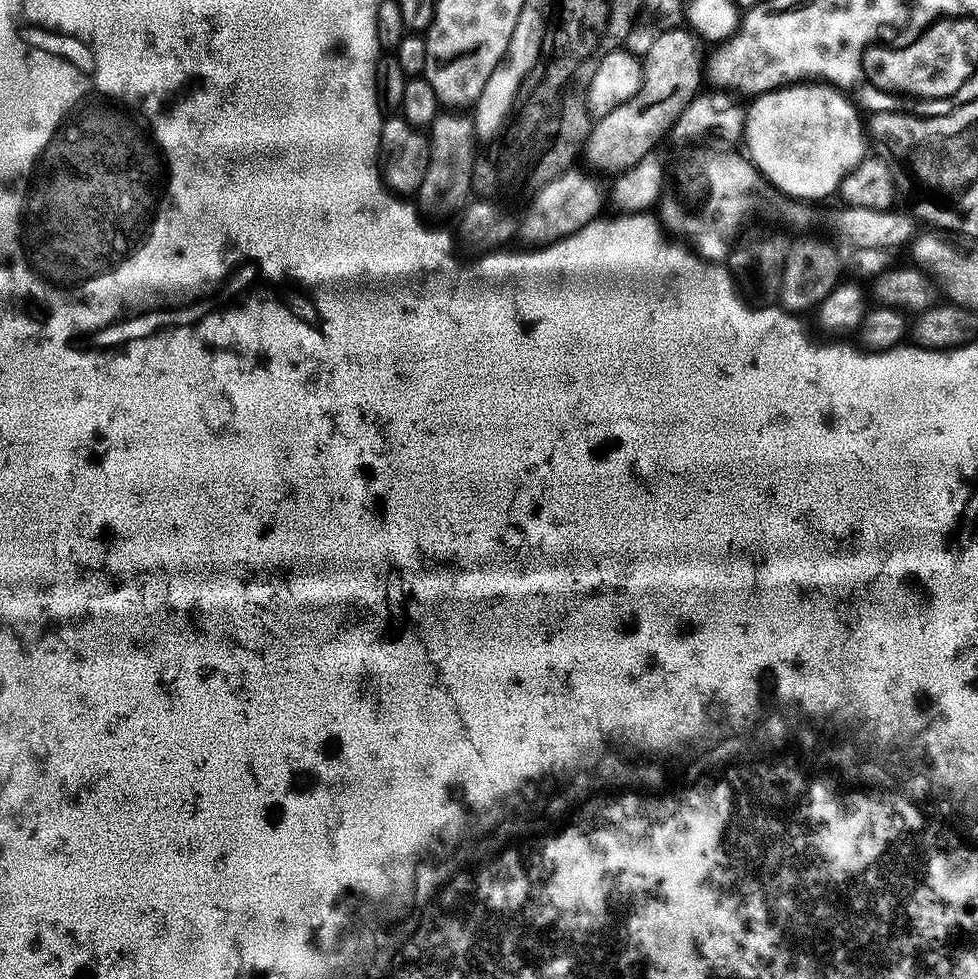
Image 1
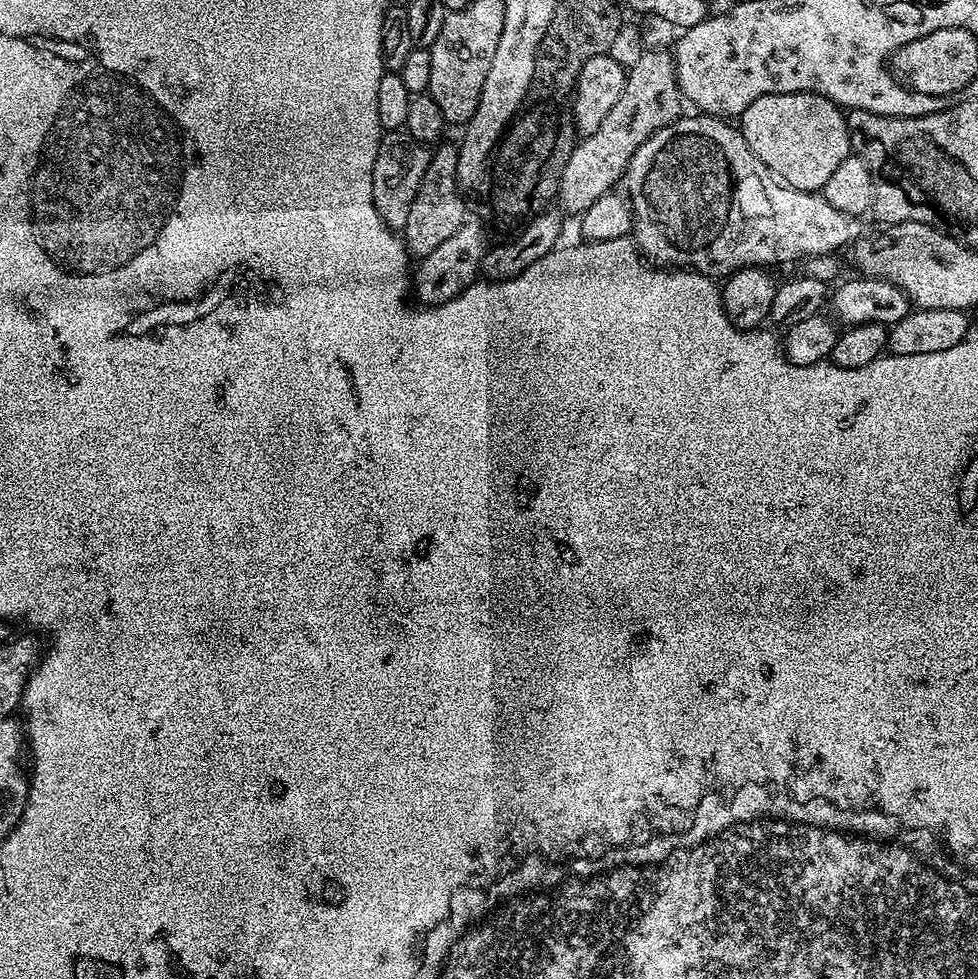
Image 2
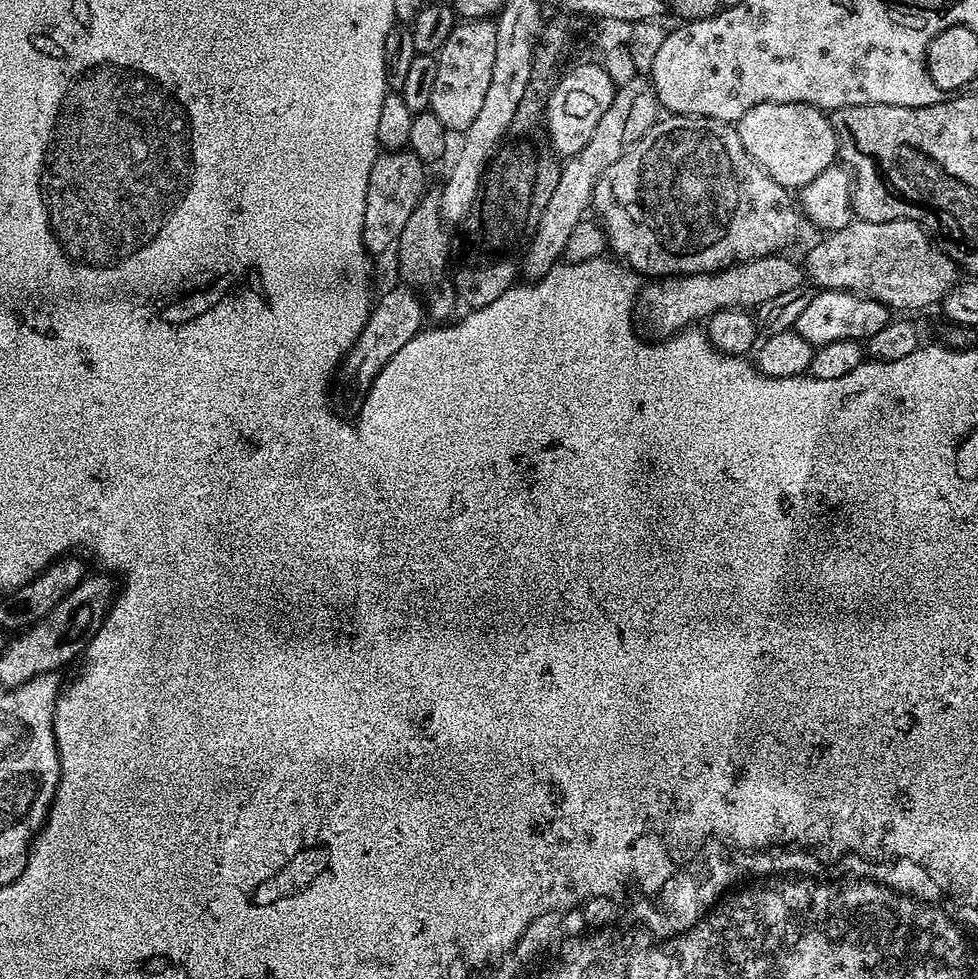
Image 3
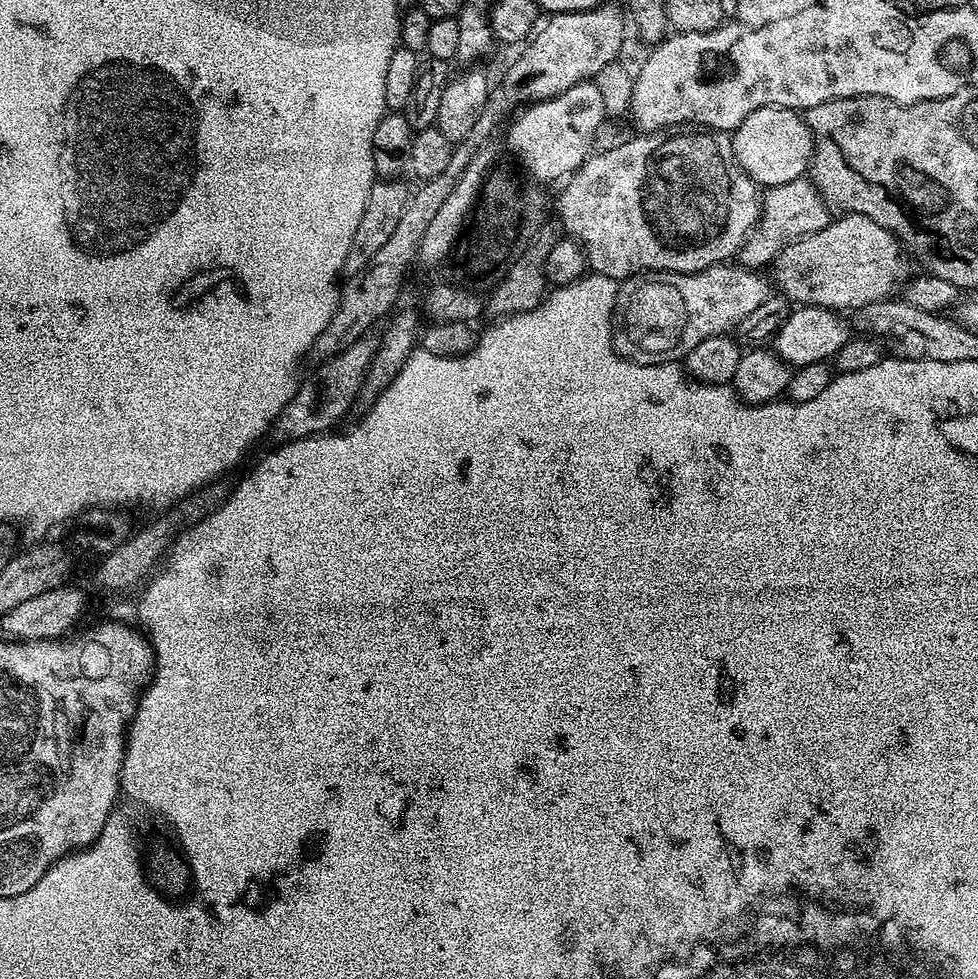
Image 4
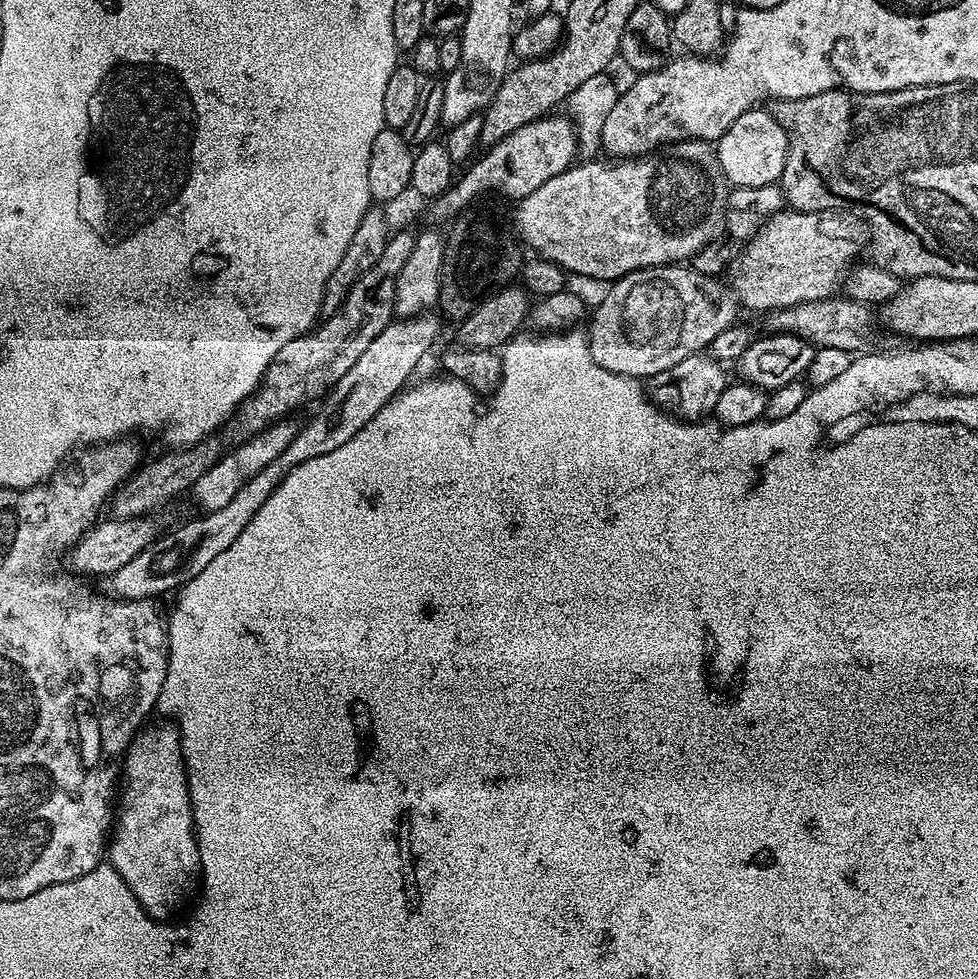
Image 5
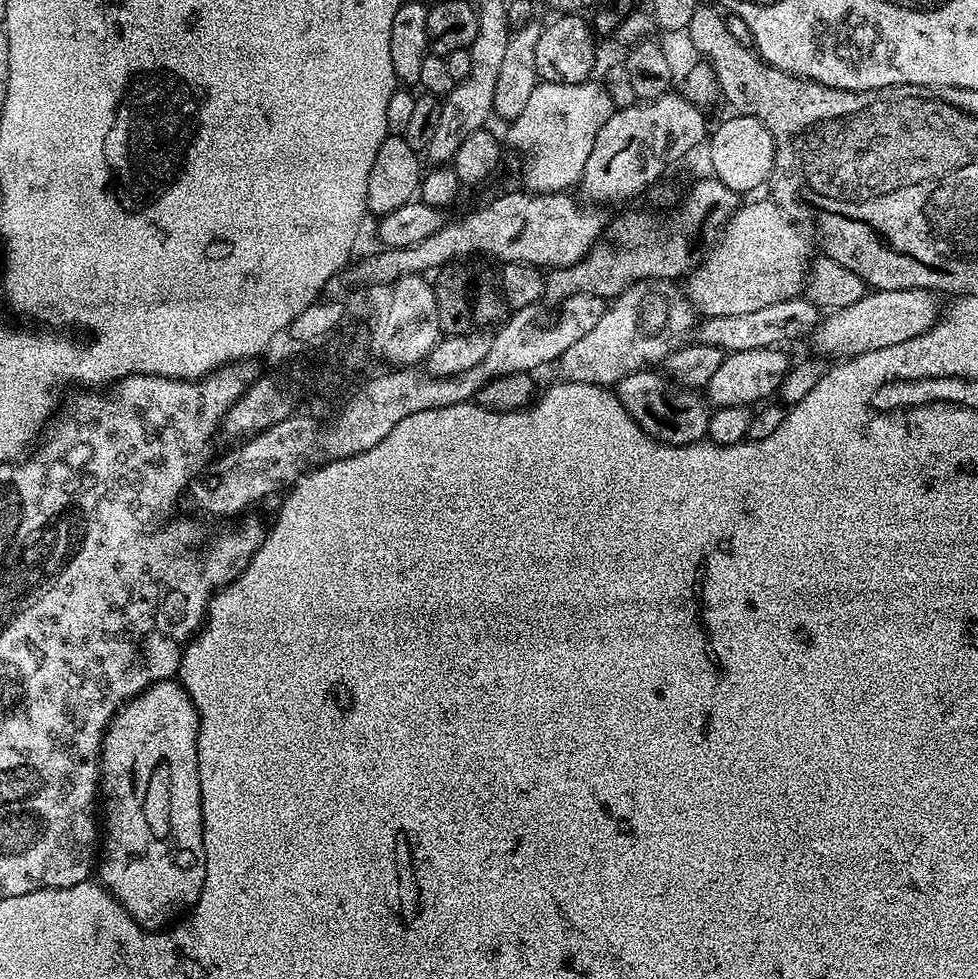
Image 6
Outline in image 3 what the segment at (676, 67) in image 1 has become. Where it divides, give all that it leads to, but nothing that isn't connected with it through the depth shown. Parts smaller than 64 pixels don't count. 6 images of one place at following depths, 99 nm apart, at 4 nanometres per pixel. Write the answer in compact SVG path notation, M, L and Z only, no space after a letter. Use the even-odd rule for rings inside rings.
M637 74L630 82L617 89L616 97L610 102L610 110L602 114L594 134L590 134L590 142L586 142L586 146L582 146L578 154L563 161L558 186L554 186L554 194L550 194L550 202L546 202L542 218L538 218L536 231L531 233L529 240L532 241L524 252L524 261L519 261L518 264L525 281L541 280L558 263L574 226L578 226L578 222L585 219L584 207L589 207L596 179L604 169L609 168L618 158L622 158L622 154L626 154L630 146L640 141L661 116L660 102L647 75Z

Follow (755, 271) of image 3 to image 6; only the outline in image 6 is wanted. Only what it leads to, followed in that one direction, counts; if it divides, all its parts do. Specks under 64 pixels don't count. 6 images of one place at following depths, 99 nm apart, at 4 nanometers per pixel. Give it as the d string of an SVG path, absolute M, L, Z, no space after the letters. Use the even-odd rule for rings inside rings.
M676 280L633 281L605 307L602 318L590 334L578 338L578 342L560 356L558 369L561 377L570 382L614 386L626 378L626 374L663 365L669 354L689 343L697 323L698 313L692 307L687 291Z

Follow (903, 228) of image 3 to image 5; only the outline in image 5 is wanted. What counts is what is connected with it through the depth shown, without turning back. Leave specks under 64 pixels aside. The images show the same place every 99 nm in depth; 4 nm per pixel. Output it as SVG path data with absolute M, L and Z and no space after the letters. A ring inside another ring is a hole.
M781 210L771 217L769 217L763 225L752 236L751 240L743 245L735 253L735 259L731 263L730 275L732 274L732 280L730 279L730 287L736 294L737 301L741 305L744 304L752 312L761 312L761 314L767 314L774 312L778 308L789 308L790 306L798 306L802 302L818 302L819 300L825 300L828 296L833 295L845 283L845 279L852 271L854 265L859 261L859 256L865 255L866 249L870 244L870 228L864 225L864 220L860 216L855 216L852 212L840 212L841 210L829 210L826 212L798 212L795 210Z

